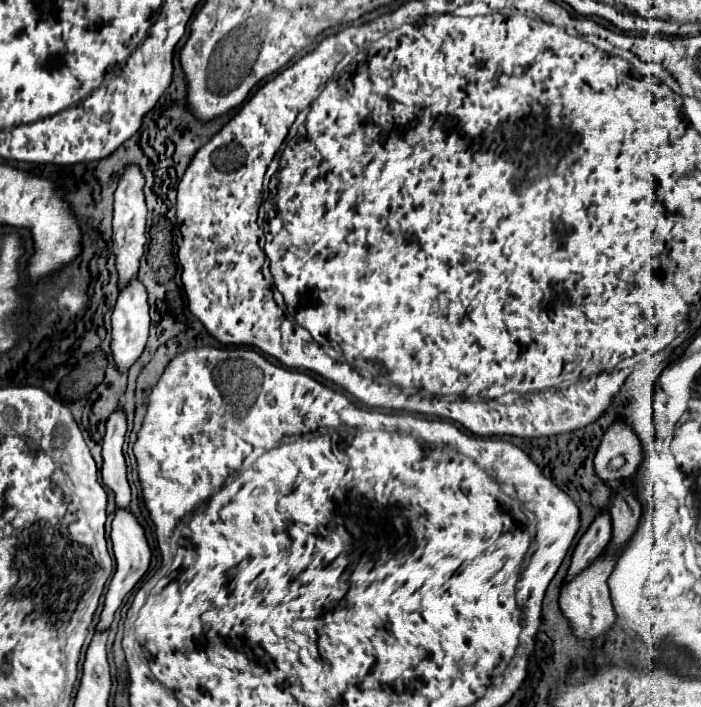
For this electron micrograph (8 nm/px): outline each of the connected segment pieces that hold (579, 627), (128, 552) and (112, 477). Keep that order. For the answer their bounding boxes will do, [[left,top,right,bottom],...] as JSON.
[[559,556,617,642],[95,510,151,634],[101,412,131,510]]

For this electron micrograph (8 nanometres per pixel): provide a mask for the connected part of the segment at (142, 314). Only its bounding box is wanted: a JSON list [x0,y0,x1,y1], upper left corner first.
[111,280,149,374]

